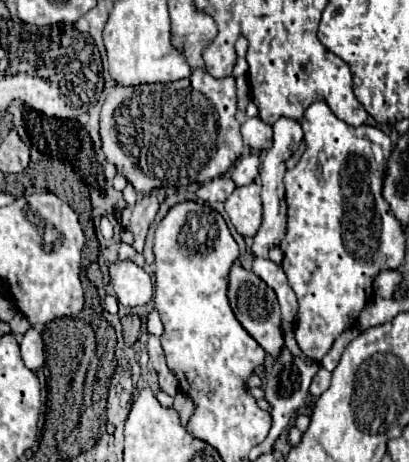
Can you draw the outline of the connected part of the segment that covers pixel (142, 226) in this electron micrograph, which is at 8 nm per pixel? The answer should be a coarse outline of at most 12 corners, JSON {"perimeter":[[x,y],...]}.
{"perimeter":[[144,195],[132,211],[130,231],[132,247],[142,253],[144,239],[154,215],[158,199]]}

